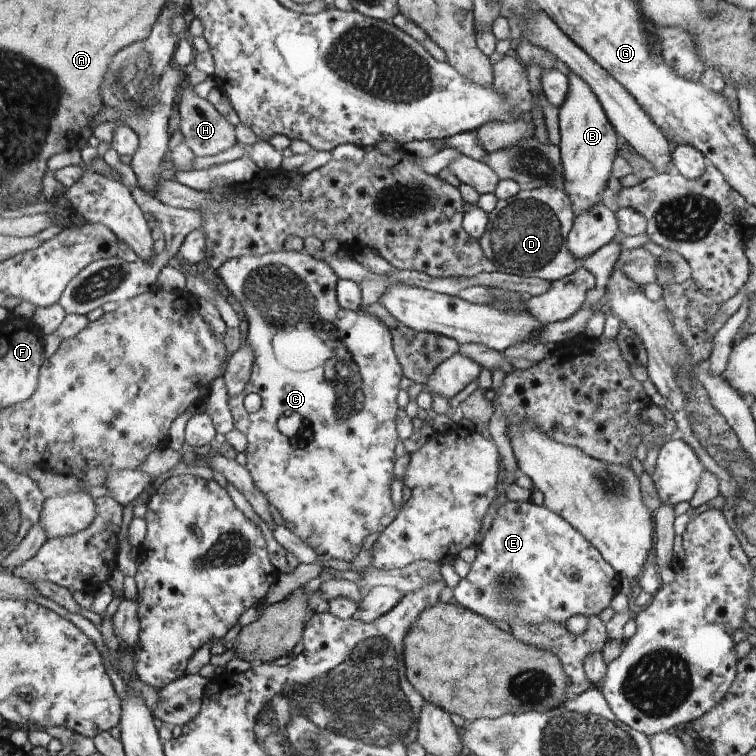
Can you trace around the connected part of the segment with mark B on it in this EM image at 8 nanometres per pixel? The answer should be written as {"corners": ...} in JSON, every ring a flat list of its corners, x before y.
{"corners":[[572,71,568,74,568,80,570,90,559,112,559,148,566,179,565,192,571,198,572,208,578,217,602,202,603,192,611,178,620,138,591,86]]}

